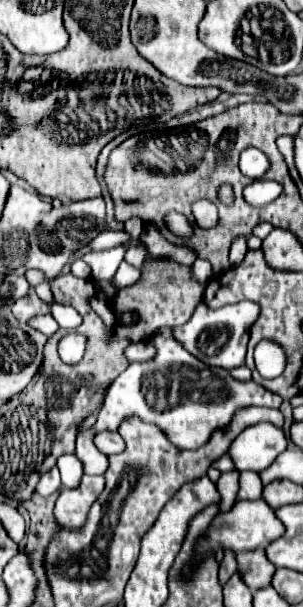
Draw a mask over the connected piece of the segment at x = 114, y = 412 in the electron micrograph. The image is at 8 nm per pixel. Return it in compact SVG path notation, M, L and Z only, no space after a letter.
M162 328L152 338L158 354L148 362L132 362L120 378L116 378L106 394L106 402L98 412L96 424L78 434L76 456L84 462L86 474L104 474L108 470L108 456L94 446L94 436L102 430L118 432L122 420L140 418L156 424L166 438L182 450L196 450L204 446L214 432L224 430L236 410L246 406L268 406L280 408L282 396L266 390L254 380L240 382L230 376L224 368L206 366L192 354L188 354L172 336L170 328Z

